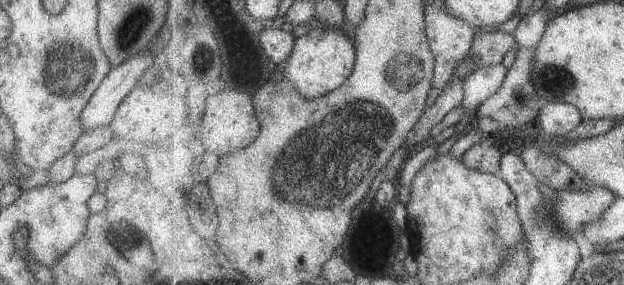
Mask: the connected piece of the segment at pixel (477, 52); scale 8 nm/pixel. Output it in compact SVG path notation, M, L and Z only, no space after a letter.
M491 31L487 33L476 32L473 40L471 59L475 71L481 67L493 67L503 63L505 53L510 49L516 49L517 41L512 35L505 32Z

